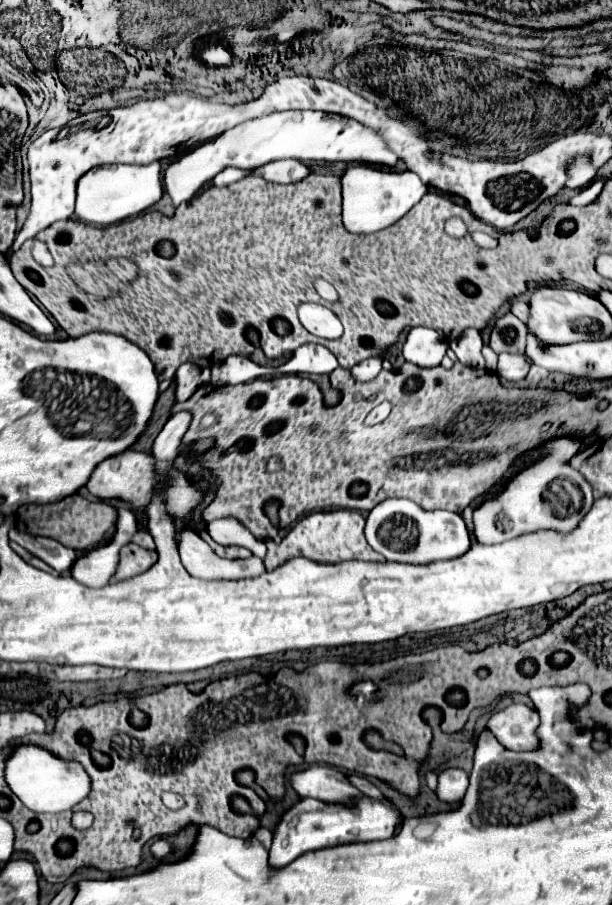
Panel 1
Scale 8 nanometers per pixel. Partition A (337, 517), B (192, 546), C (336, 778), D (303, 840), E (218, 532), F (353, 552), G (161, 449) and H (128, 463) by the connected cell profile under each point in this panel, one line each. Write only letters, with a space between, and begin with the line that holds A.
A F
B
C
D
E
G
H

